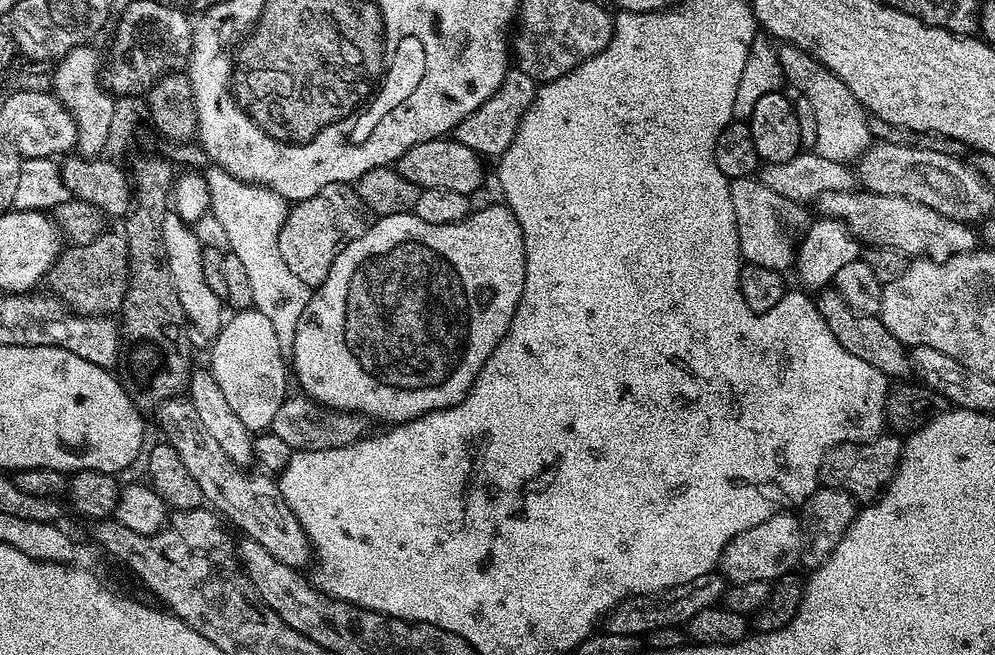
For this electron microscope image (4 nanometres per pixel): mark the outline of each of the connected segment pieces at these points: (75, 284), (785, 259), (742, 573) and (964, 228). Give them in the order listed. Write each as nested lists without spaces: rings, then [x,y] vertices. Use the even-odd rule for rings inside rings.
[[[106,230],[86,246],[65,247],[46,277],[51,295],[59,296],[81,316],[107,316],[119,313],[128,289],[128,247],[123,231]]]
[[[754,176],[731,181],[730,186],[741,257],[752,265],[779,272],[789,271],[795,261],[795,249],[782,230],[779,216],[788,208],[788,202]]]
[[[791,511],[774,514],[750,530],[742,530],[726,546],[720,555],[719,571],[732,584],[742,582],[775,582],[787,572],[793,571],[801,563],[804,554],[804,531],[800,525],[799,515]]]
[[[867,190],[851,192],[827,192],[815,201],[821,217],[829,220],[843,220],[848,231],[856,235],[857,240],[877,248],[897,248],[909,258],[927,258],[929,260],[949,260],[960,252],[971,252],[977,247],[978,236],[967,224],[938,214],[930,206],[910,202],[906,198],[879,196]]]

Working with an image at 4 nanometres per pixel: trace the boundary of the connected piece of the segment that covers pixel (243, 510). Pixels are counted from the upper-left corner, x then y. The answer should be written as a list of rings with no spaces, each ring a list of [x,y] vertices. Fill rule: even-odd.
[[[183,395],[161,402],[155,407],[154,415],[157,426],[164,431],[163,439],[178,450],[186,470],[190,470],[194,482],[198,482],[205,501],[225,521],[233,520],[247,539],[266,546],[266,550],[270,550],[278,562],[286,562],[286,566],[297,570],[303,569],[307,560],[309,563],[313,550],[306,530],[298,522],[294,510],[290,510],[282,498],[280,485],[271,475],[251,476],[248,470],[226,458],[222,446],[218,446],[218,441],[208,433],[206,426],[202,426],[198,410],[194,410],[191,400]]]

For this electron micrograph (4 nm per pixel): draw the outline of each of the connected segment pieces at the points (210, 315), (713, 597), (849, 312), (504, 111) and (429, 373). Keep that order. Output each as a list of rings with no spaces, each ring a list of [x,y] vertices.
[[[170,210],[165,214],[166,254],[170,262],[170,274],[174,278],[174,290],[178,290],[178,302],[184,311],[185,321],[194,329],[195,335],[197,332],[200,336],[215,338],[224,327],[226,304],[206,283],[206,273],[202,271],[202,241],[192,231],[193,229],[176,212]]]
[[[713,570],[686,582],[682,586],[668,588],[664,592],[654,592],[651,596],[632,596],[616,605],[606,617],[607,631],[614,634],[626,634],[637,638],[647,637],[648,633],[659,628],[679,628],[687,625],[698,610],[715,608],[723,601],[726,591],[726,580],[719,571]]]
[[[824,290],[815,297],[818,314],[830,326],[830,334],[838,338],[838,343],[845,350],[850,350],[850,354],[855,354],[857,358],[862,358],[862,362],[870,362],[870,366],[877,368],[881,374],[889,378],[908,378],[913,375],[914,369],[910,359],[909,349],[886,326],[880,321],[879,316],[867,316],[858,314],[834,290]]]
[[[515,66],[509,67],[506,78],[502,86],[498,86],[496,93],[486,98],[486,102],[482,102],[482,106],[478,106],[474,114],[462,118],[462,122],[454,130],[454,139],[462,146],[470,146],[470,150],[474,150],[481,158],[499,158],[505,155],[508,147],[514,142],[514,134],[526,110],[530,110],[534,102],[537,87],[538,82],[530,78],[530,74]]]
[[[503,202],[488,204],[485,208],[477,207],[462,222],[434,226],[430,222],[422,222],[415,211],[402,214],[390,214],[373,219],[368,228],[338,258],[334,258],[334,266],[330,266],[330,274],[313,291],[306,310],[302,310],[302,318],[298,318],[298,330],[294,334],[294,346],[290,357],[290,368],[294,380],[300,383],[299,391],[311,400],[317,400],[326,408],[335,408],[338,412],[359,412],[367,416],[369,421],[385,420],[385,425],[404,424],[407,420],[416,420],[428,412],[437,412],[443,408],[452,408],[464,401],[464,396],[472,389],[472,383],[478,378],[486,358],[502,342],[514,314],[518,310],[518,302],[522,298],[522,290],[526,282],[526,246],[522,226],[518,226],[518,218]]]

